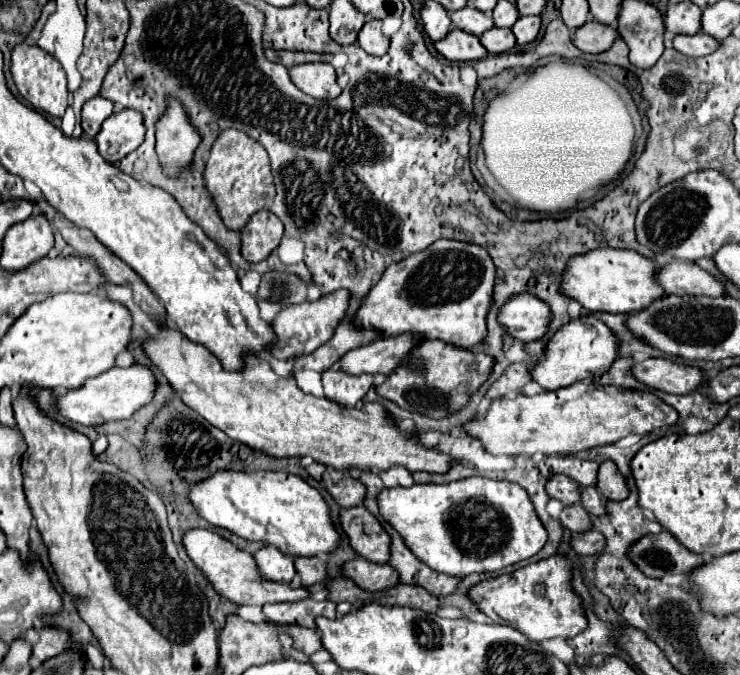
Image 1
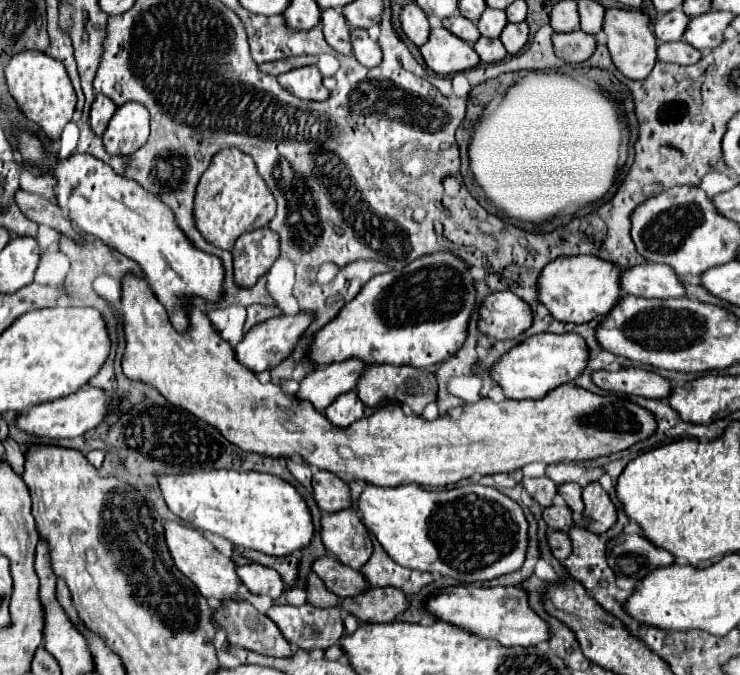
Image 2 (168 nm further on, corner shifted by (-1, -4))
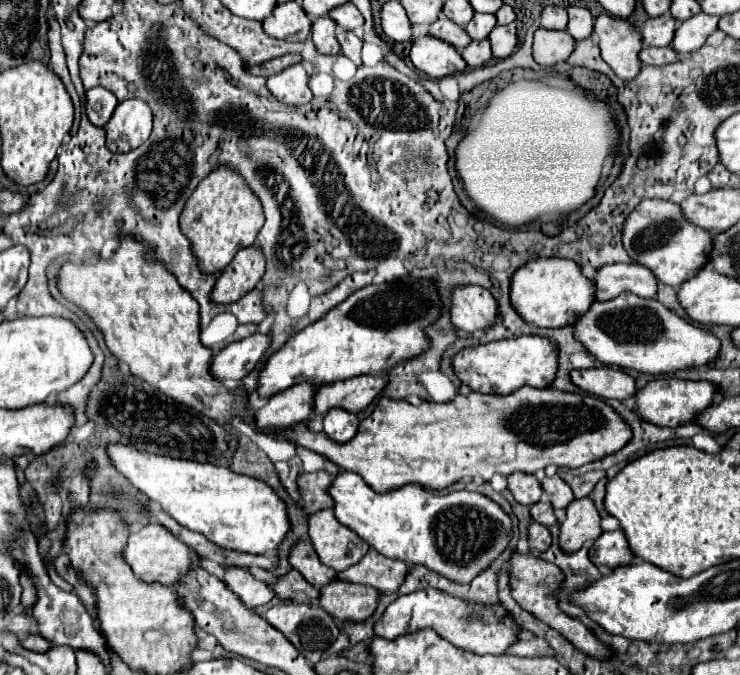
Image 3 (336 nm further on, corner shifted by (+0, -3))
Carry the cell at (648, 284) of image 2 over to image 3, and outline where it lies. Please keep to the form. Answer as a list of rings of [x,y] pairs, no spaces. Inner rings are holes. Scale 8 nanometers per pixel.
[[[604,264],[596,270],[594,276],[594,298],[606,302],[616,298],[622,292],[632,292],[640,298],[656,296],[656,278],[652,272],[644,270],[640,264]]]

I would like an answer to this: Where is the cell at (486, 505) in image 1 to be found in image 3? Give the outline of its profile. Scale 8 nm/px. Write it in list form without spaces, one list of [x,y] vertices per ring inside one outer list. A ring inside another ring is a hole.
[[[342,470],[328,486],[328,494],[334,500],[334,516],[344,526],[348,526],[352,532],[356,532],[364,542],[368,542],[372,548],[376,548],[380,554],[396,560],[404,560],[406,564],[422,564],[430,570],[440,572],[442,576],[454,580],[454,582],[470,582],[474,576],[478,576],[484,568],[490,566],[492,560],[496,560],[502,550],[508,546],[512,536],[512,520],[502,512],[498,504],[494,504],[490,498],[476,494],[476,492],[452,492],[446,496],[438,496],[432,492],[426,492],[424,488],[418,488],[414,484],[406,484],[396,490],[388,492],[374,492],[360,474]]]

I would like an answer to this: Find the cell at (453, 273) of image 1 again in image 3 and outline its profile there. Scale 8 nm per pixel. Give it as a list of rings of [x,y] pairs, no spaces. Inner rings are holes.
[[[408,276],[390,284],[370,284],[330,310],[318,322],[290,336],[258,374],[258,396],[270,398],[298,382],[332,384],[362,374],[378,376],[400,360],[410,360],[428,348],[424,328],[440,316],[440,298],[430,278]]]

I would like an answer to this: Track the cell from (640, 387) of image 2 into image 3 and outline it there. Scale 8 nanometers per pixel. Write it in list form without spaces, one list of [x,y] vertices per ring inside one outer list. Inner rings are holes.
[[[588,368],[588,370],[572,370],[570,380],[574,386],[582,388],[586,394],[596,398],[632,398],[636,392],[636,382],[622,370],[614,368]]]

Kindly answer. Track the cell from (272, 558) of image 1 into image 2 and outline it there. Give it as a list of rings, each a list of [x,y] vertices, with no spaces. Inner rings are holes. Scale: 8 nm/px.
[[[245,563],[245,565],[237,567],[237,575],[245,583],[245,587],[255,595],[269,595],[269,597],[277,599],[285,589],[281,575],[275,569],[269,569],[265,565]]]

